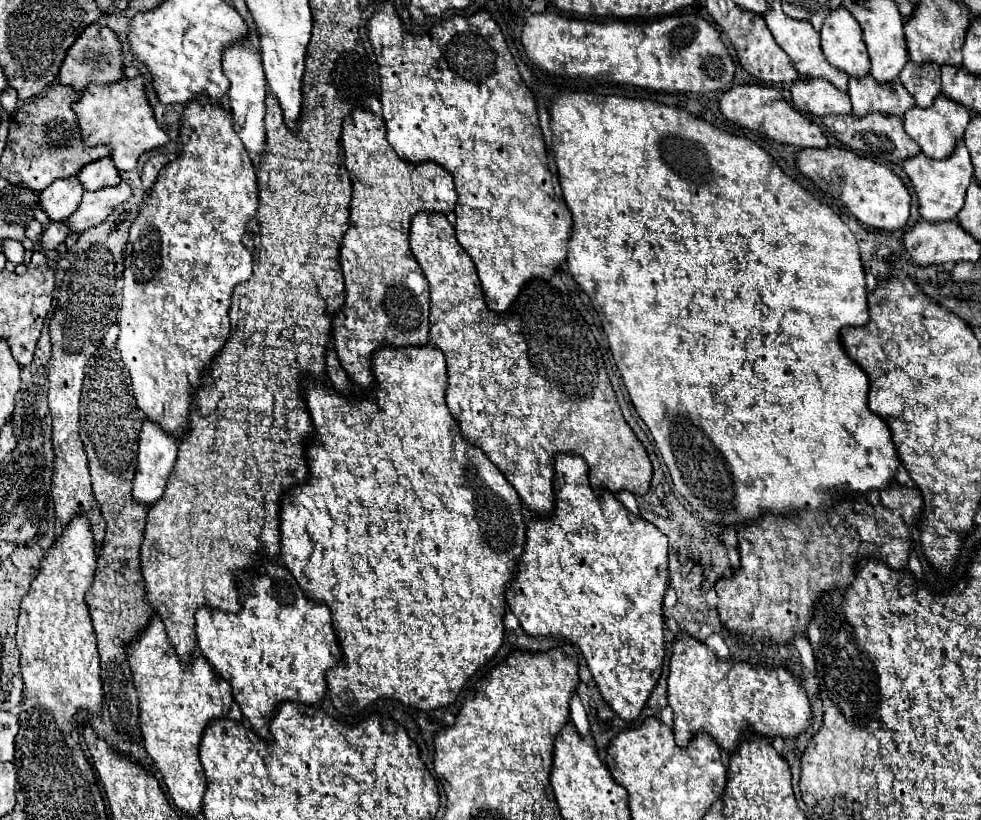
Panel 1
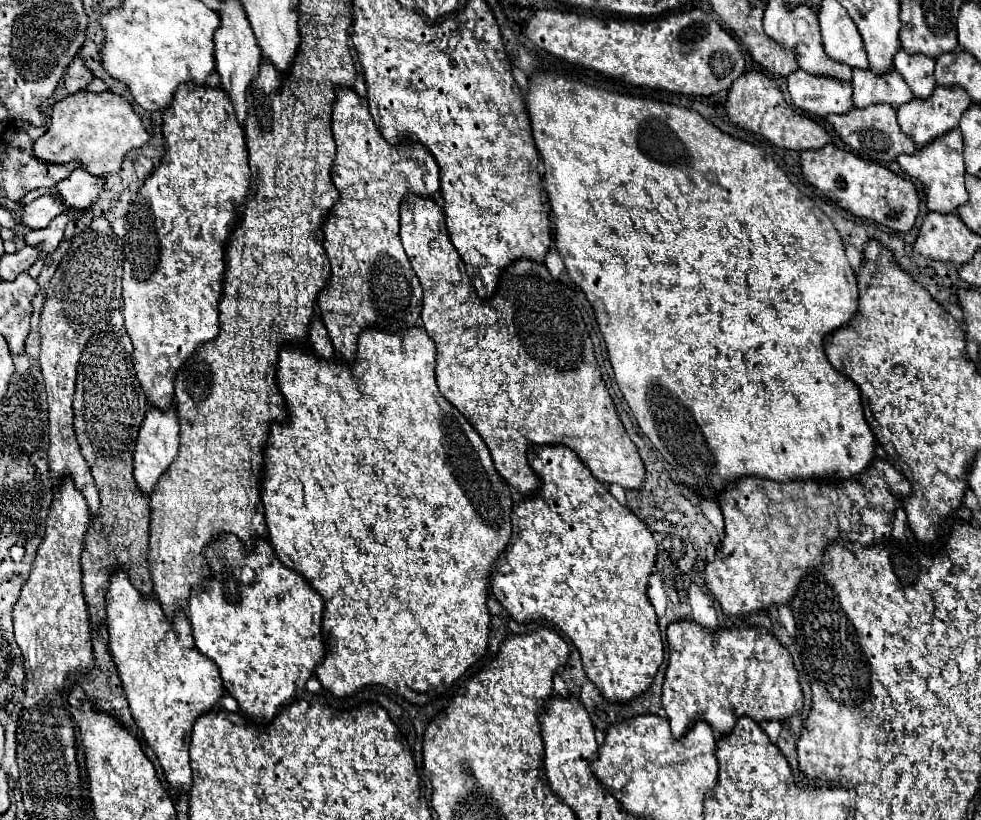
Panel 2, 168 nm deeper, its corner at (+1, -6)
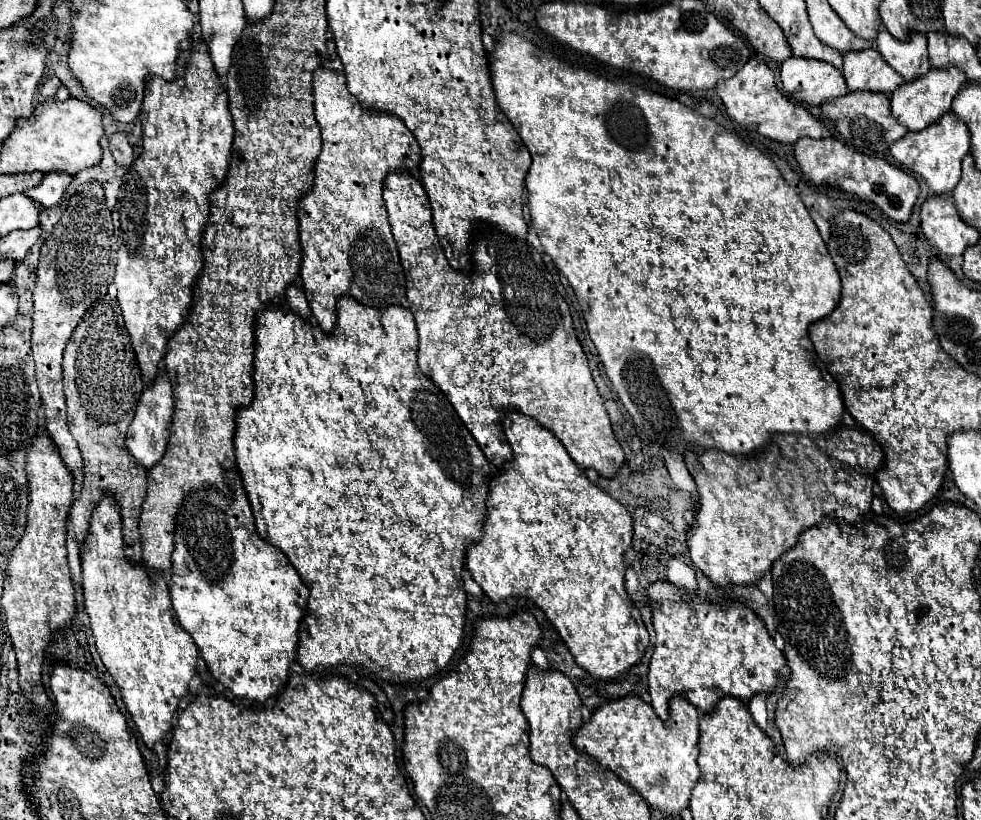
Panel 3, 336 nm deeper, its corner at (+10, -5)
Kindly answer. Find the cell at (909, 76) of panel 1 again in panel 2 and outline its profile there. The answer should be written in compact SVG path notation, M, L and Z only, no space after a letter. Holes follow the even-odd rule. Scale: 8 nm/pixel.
M900 48L894 56L894 68L900 72L906 84L912 86L916 98L928 98L934 92L934 58L924 54L908 54Z

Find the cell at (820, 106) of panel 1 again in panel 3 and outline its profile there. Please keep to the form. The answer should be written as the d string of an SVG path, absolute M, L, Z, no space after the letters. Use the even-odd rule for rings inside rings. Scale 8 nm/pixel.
M789 57L781 63L781 83L789 97L809 107L819 107L847 93L839 69L825 61L809 61L803 57Z

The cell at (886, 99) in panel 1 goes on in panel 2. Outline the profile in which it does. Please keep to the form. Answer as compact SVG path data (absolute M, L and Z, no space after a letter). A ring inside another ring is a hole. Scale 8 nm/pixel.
M852 70L852 88L854 88L854 106L864 108L870 104L890 104L898 108L914 98L910 86L896 70L886 74L876 74L872 70Z

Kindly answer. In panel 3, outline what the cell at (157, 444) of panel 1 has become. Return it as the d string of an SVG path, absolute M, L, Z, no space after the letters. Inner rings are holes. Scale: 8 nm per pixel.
M165 373L157 375L157 379L153 381L153 385L145 387L141 401L137 405L135 411L135 419L129 425L127 431L127 439L125 439L125 447L131 453L131 457L135 459L137 465L151 469L163 455L169 443L169 425L171 425L171 417L173 417L173 393L171 393L171 385Z

